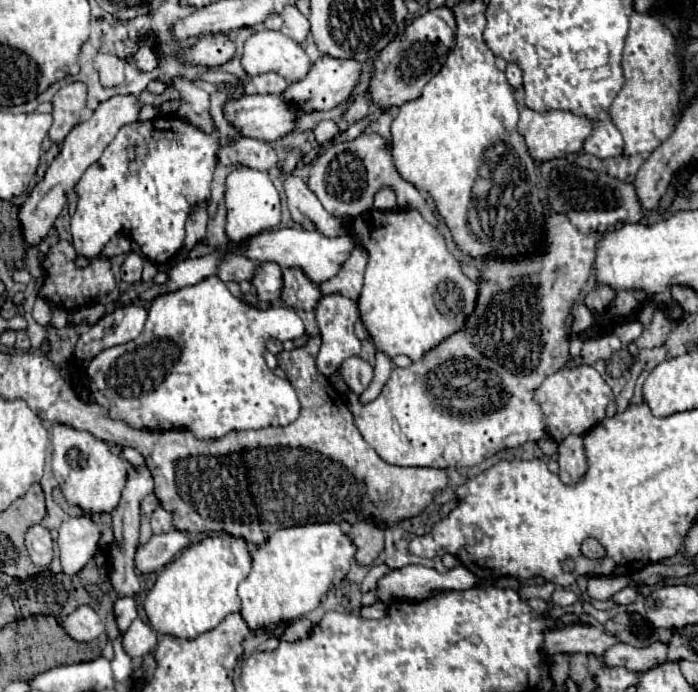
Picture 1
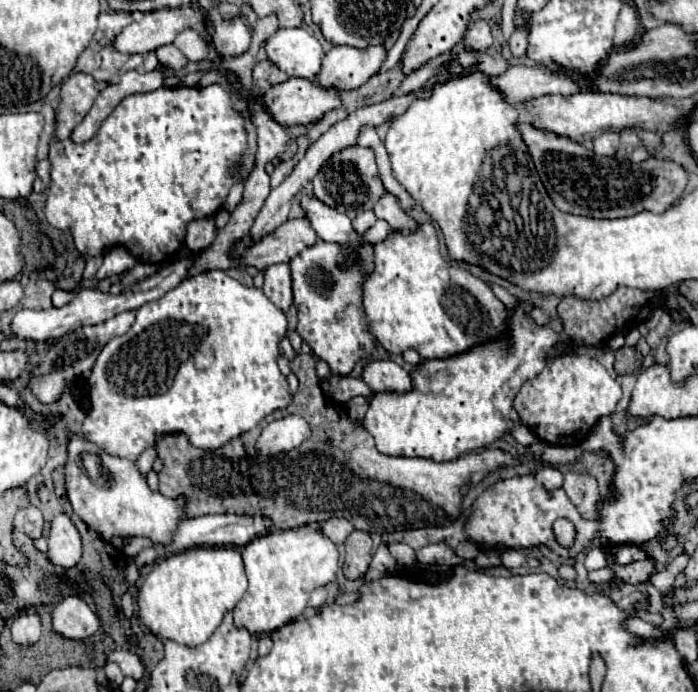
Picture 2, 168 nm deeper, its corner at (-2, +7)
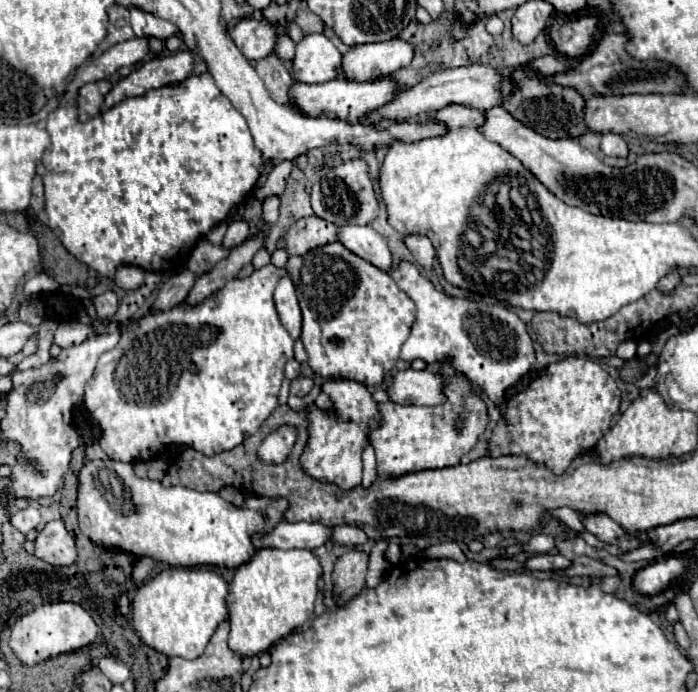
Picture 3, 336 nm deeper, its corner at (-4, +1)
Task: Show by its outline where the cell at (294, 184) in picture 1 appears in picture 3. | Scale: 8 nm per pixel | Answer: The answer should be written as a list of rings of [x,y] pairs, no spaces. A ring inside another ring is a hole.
[[[338,226],[338,242],[352,250],[352,254],[368,260],[380,270],[390,272],[392,256],[386,240],[370,226]]]

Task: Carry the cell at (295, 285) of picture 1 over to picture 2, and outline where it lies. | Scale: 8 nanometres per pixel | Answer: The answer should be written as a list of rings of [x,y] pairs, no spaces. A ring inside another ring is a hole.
[[[318,240],[316,244],[308,246],[306,250],[302,250],[298,256],[294,256],[290,260],[290,270],[292,270],[292,290],[294,290],[294,306],[298,310],[298,334],[302,336],[302,340],[312,348],[312,352],[328,362],[330,370],[334,376],[348,376],[352,372],[352,368],[364,360],[370,358],[370,354],[376,348],[376,338],[370,332],[370,324],[366,320],[366,312],[362,306],[362,286],[366,282],[366,274],[364,274],[364,266],[360,262],[360,254],[352,252],[352,264],[350,268],[344,266],[346,264],[346,254],[344,254],[344,246],[342,244],[332,244],[332,242],[324,242]]]

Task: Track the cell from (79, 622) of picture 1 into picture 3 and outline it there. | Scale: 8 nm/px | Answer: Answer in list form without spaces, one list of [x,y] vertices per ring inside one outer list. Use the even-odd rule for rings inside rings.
[[[58,602],[58,604],[38,606],[30,614],[17,620],[11,629],[9,646],[22,664],[34,666],[44,658],[84,648],[92,644],[96,636],[98,636],[98,626],[82,606],[74,602]]]

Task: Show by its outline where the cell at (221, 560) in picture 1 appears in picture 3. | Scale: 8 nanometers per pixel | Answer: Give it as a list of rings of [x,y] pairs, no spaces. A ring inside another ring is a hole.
[[[166,568],[136,592],[132,602],[132,624],[142,642],[150,648],[166,656],[194,660],[204,654],[220,622],[228,620],[228,594],[228,580],[212,568]]]

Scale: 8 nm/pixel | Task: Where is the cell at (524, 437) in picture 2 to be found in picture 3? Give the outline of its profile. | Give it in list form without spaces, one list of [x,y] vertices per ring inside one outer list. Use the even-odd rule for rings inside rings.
[[[400,260],[396,268],[392,268],[390,276],[416,304],[416,320],[408,340],[402,344],[400,358],[406,362],[422,358],[426,364],[450,362],[456,372],[480,386],[496,404],[502,418],[506,418],[504,392],[516,384],[534,362],[534,348],[526,324],[500,304],[484,304],[438,292],[436,286],[420,272],[420,266],[408,260]]]

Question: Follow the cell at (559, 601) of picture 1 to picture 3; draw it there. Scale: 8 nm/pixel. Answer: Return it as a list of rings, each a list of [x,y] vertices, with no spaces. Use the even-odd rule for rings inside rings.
[[[536,554],[524,560],[526,570],[542,570],[542,572],[552,572],[558,568],[570,566],[570,560],[566,560],[560,554]]]

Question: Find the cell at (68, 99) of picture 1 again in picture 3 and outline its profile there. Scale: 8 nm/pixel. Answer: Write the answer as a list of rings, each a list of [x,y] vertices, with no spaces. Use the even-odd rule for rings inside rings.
[[[98,80],[98,82],[92,82],[92,84],[84,84],[78,90],[76,104],[78,104],[80,122],[86,122],[88,118],[94,118],[98,114],[100,104],[102,104],[104,96],[110,92],[110,88],[112,88],[112,84],[108,80]]]

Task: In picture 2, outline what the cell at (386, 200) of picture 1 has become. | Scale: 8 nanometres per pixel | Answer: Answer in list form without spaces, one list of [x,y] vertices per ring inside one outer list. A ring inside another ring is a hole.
[[[384,194],[378,200],[378,204],[374,206],[374,214],[376,214],[376,218],[384,218],[392,226],[392,230],[396,230],[400,234],[412,234],[420,228],[420,224],[398,206],[398,202],[392,194]]]

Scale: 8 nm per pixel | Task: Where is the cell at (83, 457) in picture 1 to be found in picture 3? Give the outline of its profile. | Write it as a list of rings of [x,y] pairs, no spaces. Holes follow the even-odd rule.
[[[90,460],[82,466],[78,474],[78,524],[82,534],[86,534],[94,544],[102,548],[116,548],[120,552],[132,552],[136,556],[152,556],[154,560],[166,562],[170,566],[198,566],[212,564],[224,568],[236,568],[250,560],[254,546],[250,536],[254,532],[272,530],[288,508],[286,500],[268,500],[246,496],[246,504],[236,508],[234,504],[222,500],[214,492],[196,492],[184,486],[162,486],[150,478],[138,478],[132,470],[132,464],[114,462],[114,460]]]

